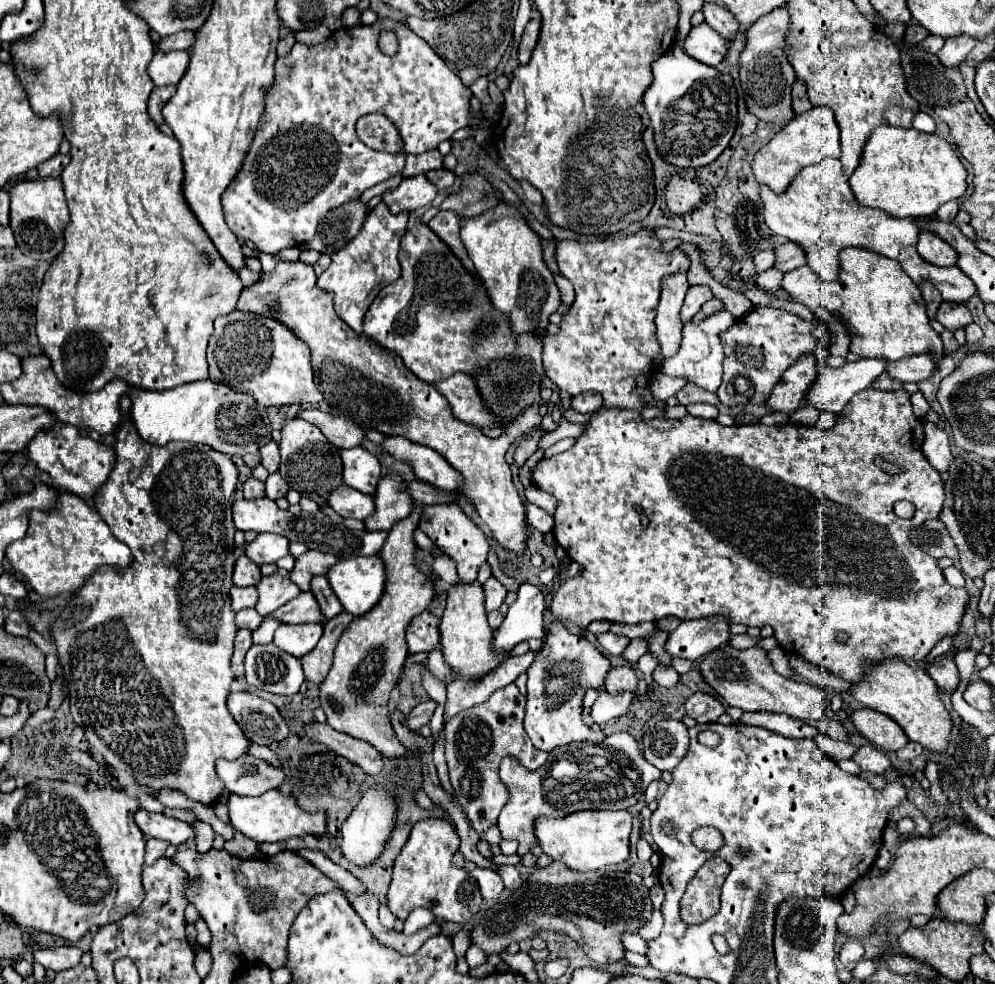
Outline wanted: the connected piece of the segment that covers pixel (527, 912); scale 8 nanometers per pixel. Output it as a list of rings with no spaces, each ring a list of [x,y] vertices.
[[[552,862],[546,868],[534,870],[516,892],[506,892],[494,906],[482,908],[468,930],[472,944],[478,944],[486,954],[500,954],[512,942],[534,938],[540,930],[562,932],[578,942],[588,958],[604,966],[624,960],[620,936],[624,932],[638,932],[646,916],[652,916],[652,902],[648,888],[636,872],[574,872],[562,862]]]

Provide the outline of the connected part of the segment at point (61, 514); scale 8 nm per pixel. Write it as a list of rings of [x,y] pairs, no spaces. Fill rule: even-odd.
[[[60,492],[54,512],[32,510],[26,538],[12,542],[6,548],[6,558],[12,568],[26,576],[30,586],[46,598],[76,594],[100,566],[128,568],[132,562],[130,548],[112,536],[100,514],[88,506],[86,500],[68,492]]]

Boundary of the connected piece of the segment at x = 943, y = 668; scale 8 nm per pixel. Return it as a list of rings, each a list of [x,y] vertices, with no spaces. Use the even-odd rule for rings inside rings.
[[[948,656],[948,658],[938,658],[936,664],[928,666],[928,674],[934,678],[934,682],[946,692],[946,694],[952,694],[958,684],[960,684],[960,674],[958,674],[958,668],[954,664],[954,658]]]

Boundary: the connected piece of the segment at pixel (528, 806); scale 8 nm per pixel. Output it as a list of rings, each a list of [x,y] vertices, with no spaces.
[[[628,732],[606,736],[600,744],[572,742],[548,754],[548,760],[538,770],[530,772],[516,760],[504,758],[500,778],[510,790],[510,802],[498,816],[498,828],[504,840],[518,842],[518,856],[524,856],[530,846],[536,846],[534,820],[538,816],[560,818],[578,810],[624,810],[632,808],[644,796],[646,786],[660,778],[660,770],[646,762],[638,750],[638,742]]]

